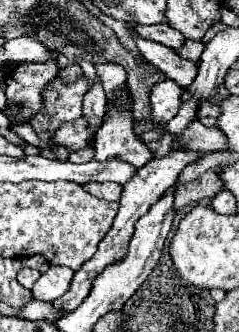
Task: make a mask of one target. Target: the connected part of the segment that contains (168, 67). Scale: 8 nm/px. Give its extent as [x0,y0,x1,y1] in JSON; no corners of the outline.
[126,20,198,86]

